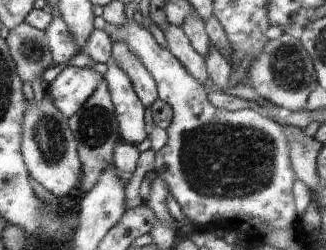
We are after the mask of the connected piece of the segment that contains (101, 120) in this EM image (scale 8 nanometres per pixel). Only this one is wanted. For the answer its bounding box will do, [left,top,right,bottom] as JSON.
[67,78,122,196]

